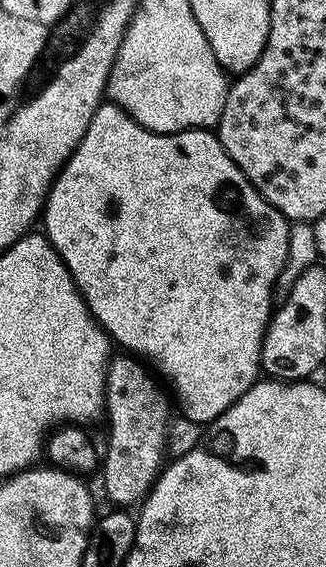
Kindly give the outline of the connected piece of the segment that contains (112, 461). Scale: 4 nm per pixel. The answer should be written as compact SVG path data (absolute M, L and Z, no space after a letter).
M131 355L122 356L112 356L111 364L107 367L105 422L111 428L111 434L107 437L107 453L105 449L101 457L101 474L103 489L112 501L110 504L131 507L127 505L138 506L147 498L165 468L163 457L167 453L169 428L168 394L142 360Z

